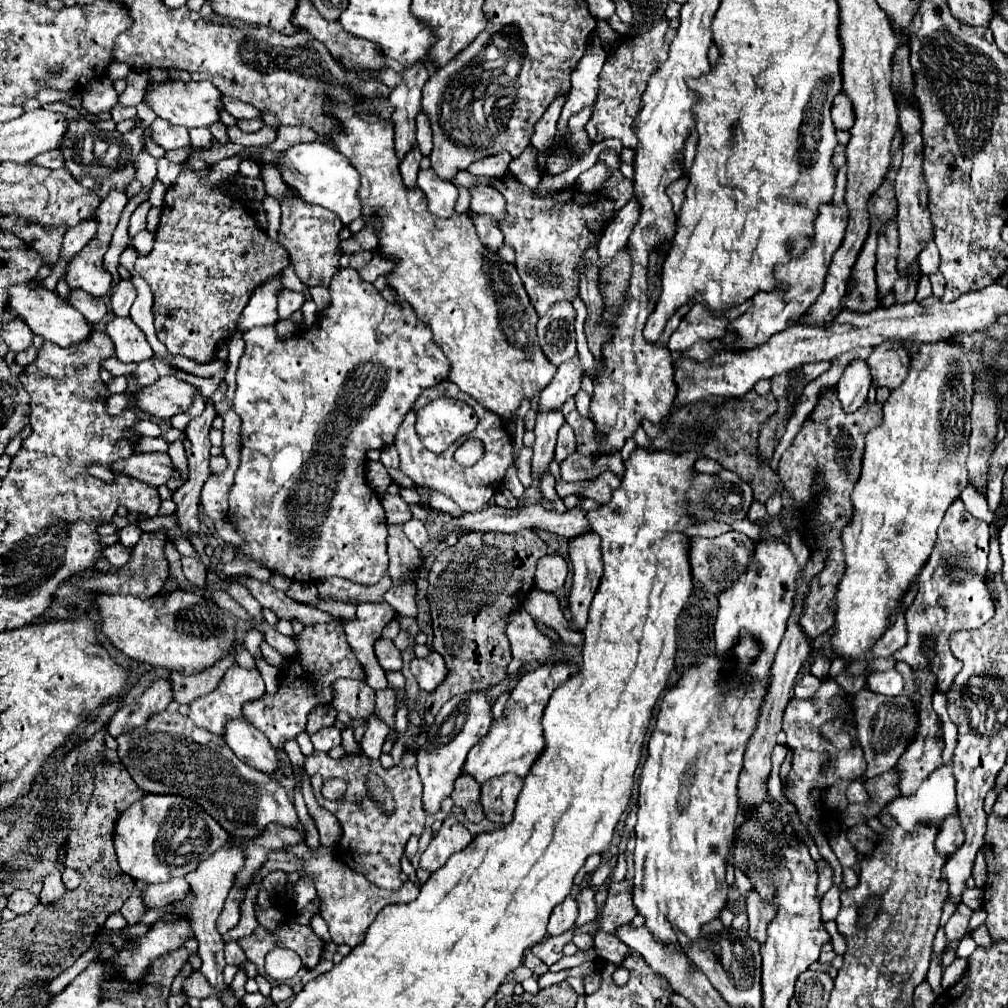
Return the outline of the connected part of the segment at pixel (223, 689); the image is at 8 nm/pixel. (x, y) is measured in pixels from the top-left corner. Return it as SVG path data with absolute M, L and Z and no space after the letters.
M233 666L227 670L227 674L223 676L221 684L217 686L217 690L213 690L211 694L207 696L201 696L197 698L191 706L189 706L189 718L195 726L199 728L205 728L217 736L223 736L223 726L229 718L243 718L243 712L241 712L241 706L247 702L247 700L257 700L265 694L265 684L263 684L263 678L259 674L257 668L241 668L241 666Z

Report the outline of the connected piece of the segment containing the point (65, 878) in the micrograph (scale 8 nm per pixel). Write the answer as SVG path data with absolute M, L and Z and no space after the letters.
M67 868L67 870L63 872L63 876L61 876L61 882L63 882L65 890L75 890L75 888L79 886L79 882L81 882L81 876L79 876L79 872Z

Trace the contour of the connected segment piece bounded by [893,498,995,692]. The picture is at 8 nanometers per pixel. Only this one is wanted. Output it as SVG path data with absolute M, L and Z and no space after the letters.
M957 498L957 502L953 502L953 506L949 506L949 510L945 512L945 518L937 530L937 542L933 546L933 552L931 556L927 558L921 574L919 574L919 590L917 590L917 596L913 600L913 604L907 608L905 612L905 620L907 620L907 634L909 634L909 640L907 644L897 650L893 654L895 660L903 660L907 662L911 668L915 670L921 670L927 660L921 658L921 642L925 636L935 636L937 640L937 650L931 654L931 666L929 670L937 676L937 690L939 692L947 692L951 688L951 682L953 678L959 674L961 670L961 662L951 654L949 650L949 636L957 630L971 630L971 628L981 628L987 620L993 618L995 614L995 606L989 598L989 592L985 588L985 574L987 574L987 554L989 554L989 524L977 520L975 516L971 516L967 510L965 510L965 504L961 498Z

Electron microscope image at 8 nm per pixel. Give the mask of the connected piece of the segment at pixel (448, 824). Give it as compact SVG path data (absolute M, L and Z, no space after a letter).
M447 816L439 832L433 836L431 844L423 852L419 868L425 868L429 872L439 870L455 852L461 852L471 840L473 834L455 816Z

